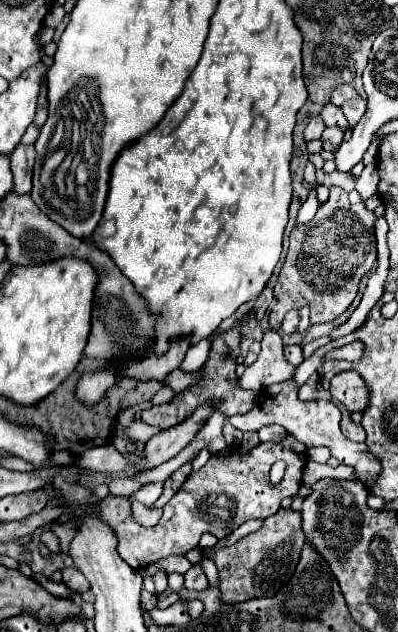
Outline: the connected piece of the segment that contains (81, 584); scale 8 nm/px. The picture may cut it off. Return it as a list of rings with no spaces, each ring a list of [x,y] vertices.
[[[65,567],[65,569],[61,571],[61,575],[63,575],[63,583],[65,583],[69,589],[73,589],[73,591],[77,591],[77,593],[89,591],[89,581],[87,581],[85,575],[83,575],[81,571],[77,571],[75,567]]]

